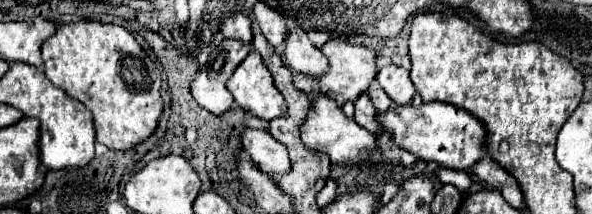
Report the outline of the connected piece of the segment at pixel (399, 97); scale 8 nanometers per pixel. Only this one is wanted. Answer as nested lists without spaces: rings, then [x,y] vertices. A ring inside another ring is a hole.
[[[398,65],[382,67],[376,75],[376,81],[382,85],[386,95],[390,95],[390,99],[396,105],[410,103],[412,95],[416,93],[416,89],[408,77],[408,71],[404,67],[398,67]]]

